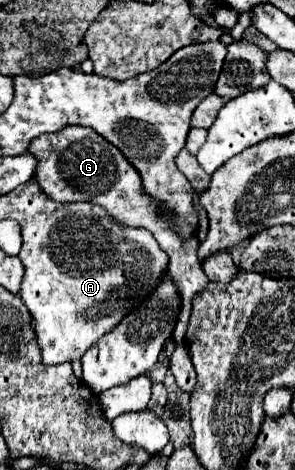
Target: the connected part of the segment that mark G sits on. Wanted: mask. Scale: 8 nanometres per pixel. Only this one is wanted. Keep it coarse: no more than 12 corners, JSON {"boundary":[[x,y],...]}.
{"boundary":[[89,127],[43,133],[27,151],[59,203],[97,203],[145,227],[171,259],[183,340],[209,283],[199,241],[181,241],[125,155]]}

